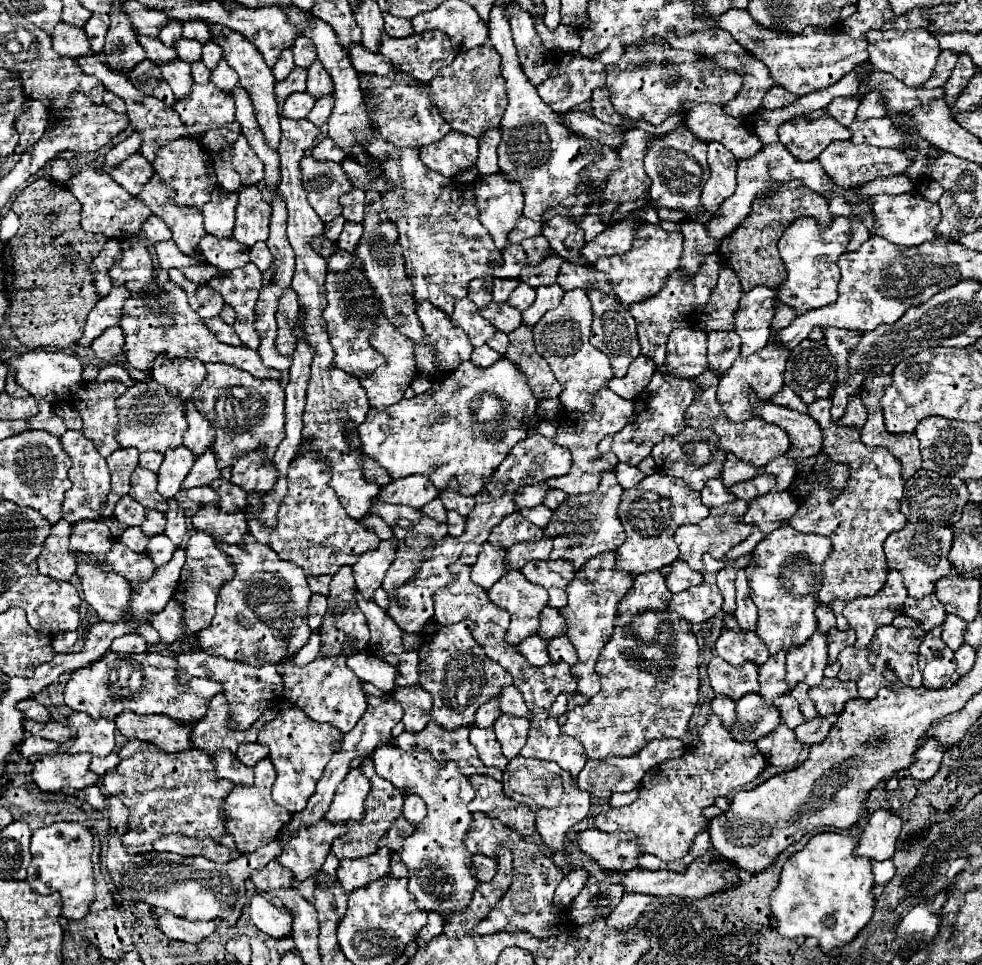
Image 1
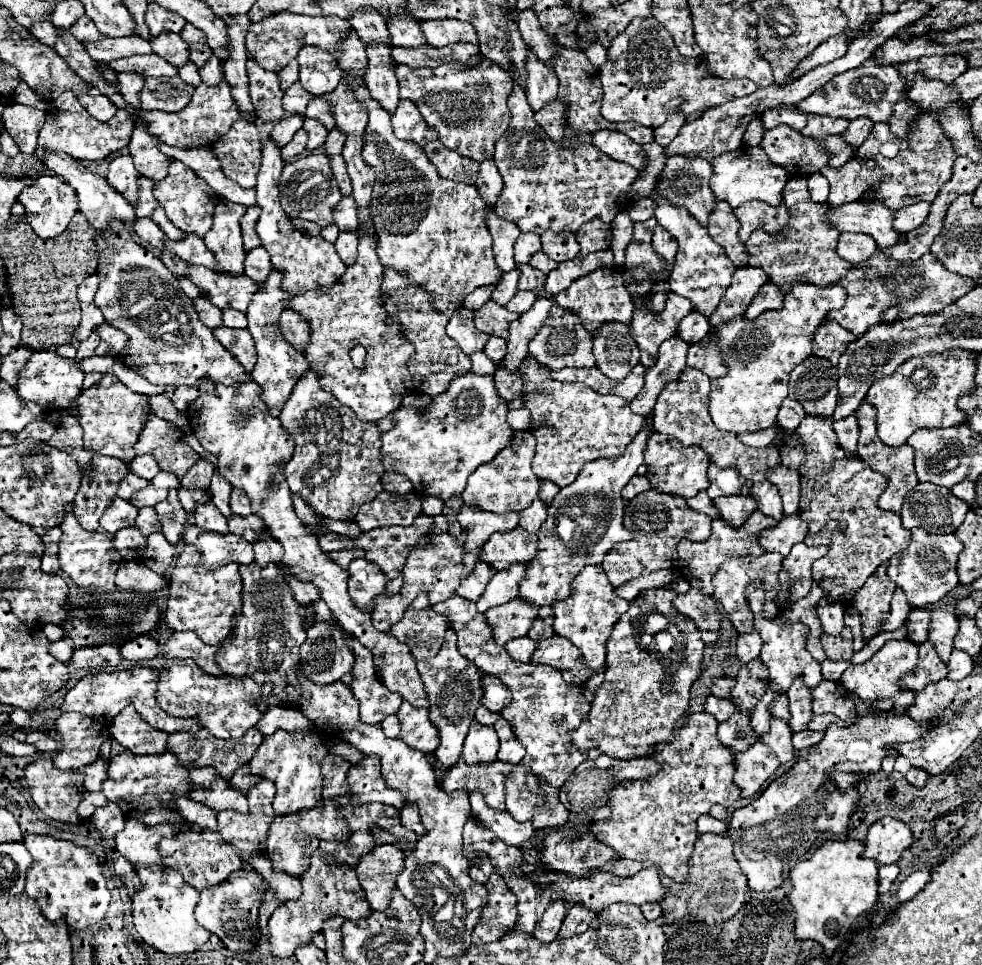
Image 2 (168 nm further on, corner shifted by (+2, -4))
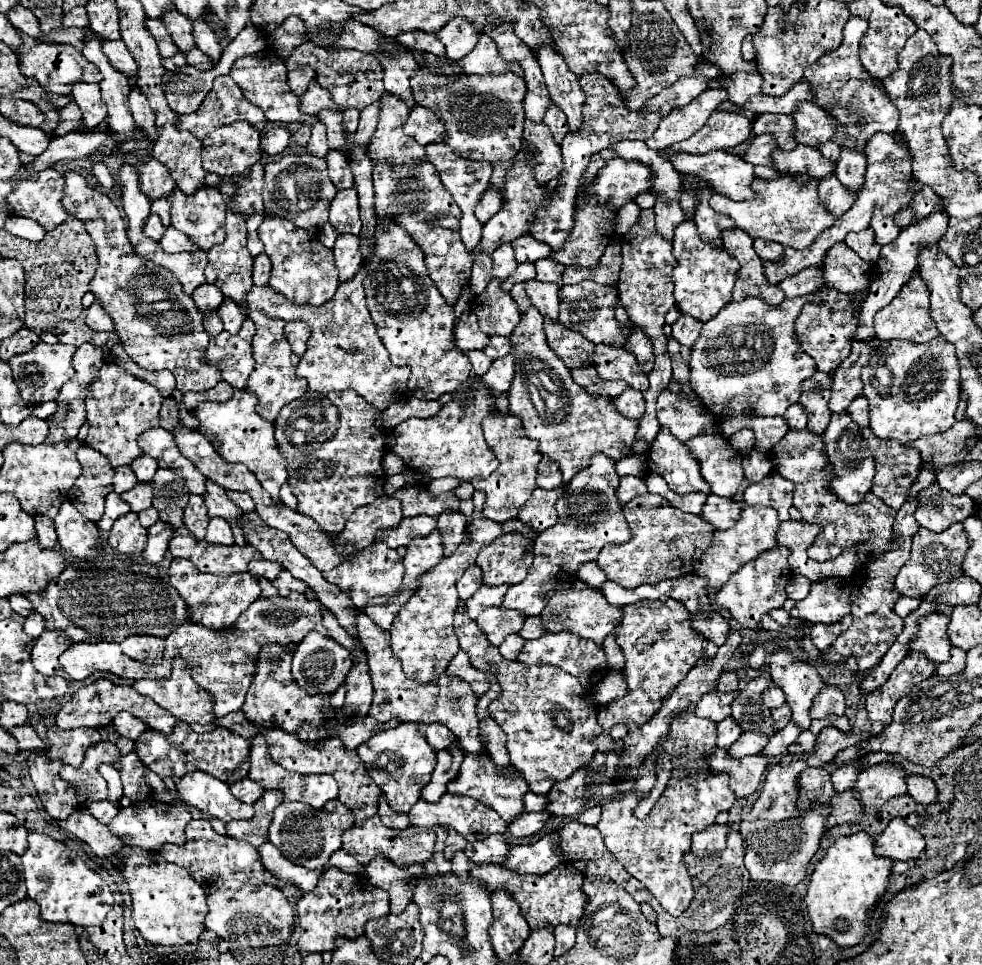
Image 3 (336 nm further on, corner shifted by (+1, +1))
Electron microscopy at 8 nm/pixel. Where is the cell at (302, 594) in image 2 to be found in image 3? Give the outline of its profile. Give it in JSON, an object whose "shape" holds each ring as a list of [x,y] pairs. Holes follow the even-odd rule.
{"shape":[[[281,570],[281,574],[279,574],[279,578],[273,582],[273,586],[279,590],[279,594],[281,596],[287,596],[287,592],[305,592],[309,586],[305,586],[305,582],[301,582],[301,580],[297,580],[297,578],[293,578],[287,570]]]}

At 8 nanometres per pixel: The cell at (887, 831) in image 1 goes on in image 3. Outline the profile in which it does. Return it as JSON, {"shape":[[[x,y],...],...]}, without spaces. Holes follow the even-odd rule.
{"shape":[[[893,818],[887,830],[883,830],[883,834],[875,840],[875,854],[891,860],[915,860],[921,858],[923,850],[923,836],[913,826],[903,822],[903,818]]]}

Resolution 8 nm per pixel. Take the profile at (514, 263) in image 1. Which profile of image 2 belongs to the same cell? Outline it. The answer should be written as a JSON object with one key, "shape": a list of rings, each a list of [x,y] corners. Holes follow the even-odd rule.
{"shape":[[[524,263],[524,265],[516,265],[516,269],[520,271],[520,281],[518,281],[518,289],[532,289],[536,291],[536,295],[540,297],[552,297],[552,295],[544,295],[542,291],[542,285],[544,285],[544,279],[546,275],[538,269],[534,269],[532,265]]]}

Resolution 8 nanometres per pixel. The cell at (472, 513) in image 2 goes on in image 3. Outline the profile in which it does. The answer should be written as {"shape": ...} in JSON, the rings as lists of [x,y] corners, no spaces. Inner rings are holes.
{"shape":[[[483,492],[473,494],[473,522],[465,528],[465,542],[459,544],[459,548],[449,556],[443,558],[433,570],[427,570],[420,577],[417,590],[397,612],[393,624],[391,624],[391,646],[395,656],[403,662],[403,672],[421,682],[431,682],[437,674],[443,674],[453,654],[459,650],[459,640],[453,632],[453,614],[459,606],[459,596],[455,587],[457,580],[463,576],[469,564],[475,562],[479,550],[493,540],[501,536],[501,524],[493,520],[481,518],[485,496]]]}

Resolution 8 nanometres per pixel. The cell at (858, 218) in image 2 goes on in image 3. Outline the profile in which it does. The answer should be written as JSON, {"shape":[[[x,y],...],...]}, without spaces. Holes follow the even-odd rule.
{"shape":[[[791,176],[783,178],[773,178],[773,180],[753,180],[753,200],[745,202],[735,202],[731,198],[725,198],[723,194],[713,194],[709,200],[709,206],[717,210],[719,214],[727,214],[729,218],[735,220],[735,224],[745,230],[751,238],[763,238],[771,242],[779,242],[783,246],[795,248],[795,250],[805,250],[823,230],[833,226],[837,218],[825,210],[825,206],[819,200],[817,194],[819,182],[813,178],[805,184],[799,184]]]}

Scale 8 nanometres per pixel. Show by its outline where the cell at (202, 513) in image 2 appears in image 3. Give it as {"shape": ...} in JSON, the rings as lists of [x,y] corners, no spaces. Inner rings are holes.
{"shape":[[[211,518],[205,540],[211,544],[221,544],[221,546],[233,546],[235,544],[231,526],[223,518]]]}

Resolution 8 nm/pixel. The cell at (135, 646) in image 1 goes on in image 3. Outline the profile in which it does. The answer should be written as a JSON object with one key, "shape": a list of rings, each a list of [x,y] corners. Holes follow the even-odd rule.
{"shape":[[[129,636],[125,642],[121,642],[121,650],[127,658],[157,664],[161,662],[161,650],[163,650],[163,638],[153,636]]]}

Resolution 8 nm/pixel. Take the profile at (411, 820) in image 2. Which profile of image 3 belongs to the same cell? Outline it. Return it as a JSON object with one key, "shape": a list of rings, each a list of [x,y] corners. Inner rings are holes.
{"shape":[[[445,794],[437,804],[427,804],[425,800],[419,800],[411,808],[409,820],[413,826],[421,830],[431,830],[435,826],[453,826],[467,842],[487,838],[491,834],[503,834],[507,830],[507,824],[501,820],[501,816],[495,810],[489,810],[489,806],[481,806],[481,802],[473,802],[471,798],[461,798],[453,794]]]}

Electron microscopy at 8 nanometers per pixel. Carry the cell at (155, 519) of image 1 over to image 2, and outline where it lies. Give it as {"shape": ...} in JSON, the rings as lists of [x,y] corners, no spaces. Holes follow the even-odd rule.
{"shape":[[[142,507],[138,517],[136,517],[136,527],[140,529],[140,533],[144,537],[148,537],[150,533],[158,533],[160,531],[160,521],[158,515],[154,511],[154,507]]]}

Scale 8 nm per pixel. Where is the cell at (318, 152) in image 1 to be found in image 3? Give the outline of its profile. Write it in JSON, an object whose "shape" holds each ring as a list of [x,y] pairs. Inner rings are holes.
{"shape":[[[349,108],[349,110],[343,110],[343,120],[345,120],[345,128],[349,134],[353,134],[357,130],[357,124],[359,124],[359,110],[357,108]]]}

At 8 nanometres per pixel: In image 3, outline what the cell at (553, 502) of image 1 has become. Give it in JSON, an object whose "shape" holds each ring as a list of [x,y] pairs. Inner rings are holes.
{"shape":[[[541,458],[539,466],[537,466],[537,486],[545,488],[545,490],[553,490],[561,484],[563,484],[563,480],[561,480],[559,464],[549,458]]]}

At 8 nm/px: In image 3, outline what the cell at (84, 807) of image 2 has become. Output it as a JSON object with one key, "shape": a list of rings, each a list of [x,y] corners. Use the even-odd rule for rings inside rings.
{"shape":[[[93,802],[93,804],[89,806],[89,810],[91,810],[91,814],[93,814],[101,824],[109,824],[109,822],[117,816],[120,807],[111,804],[111,802]]]}

